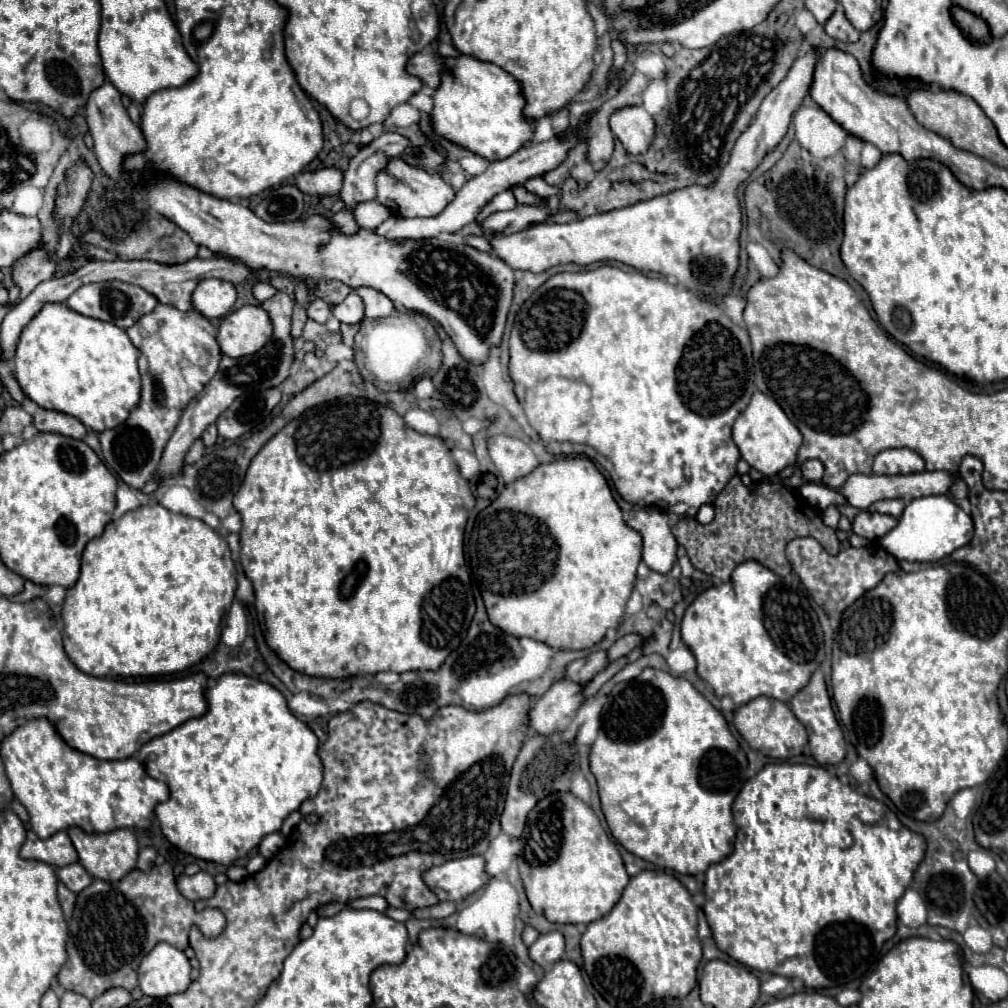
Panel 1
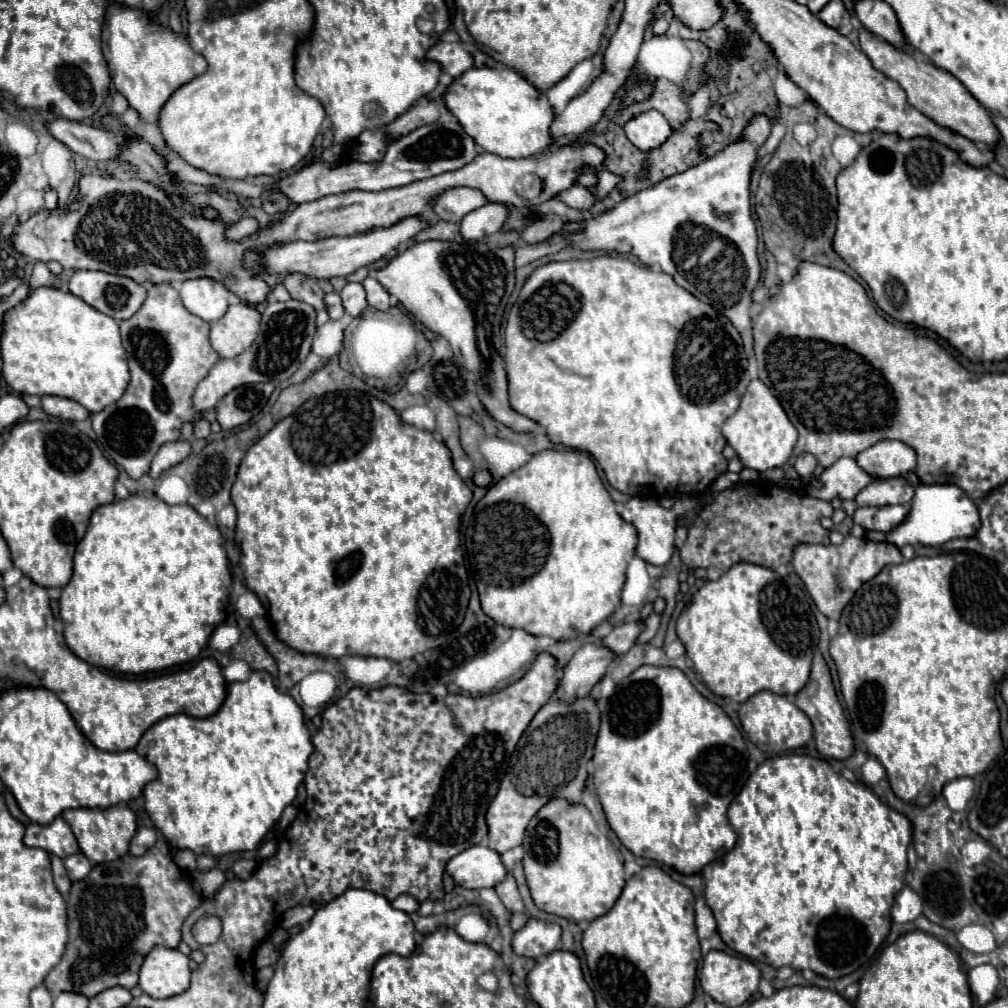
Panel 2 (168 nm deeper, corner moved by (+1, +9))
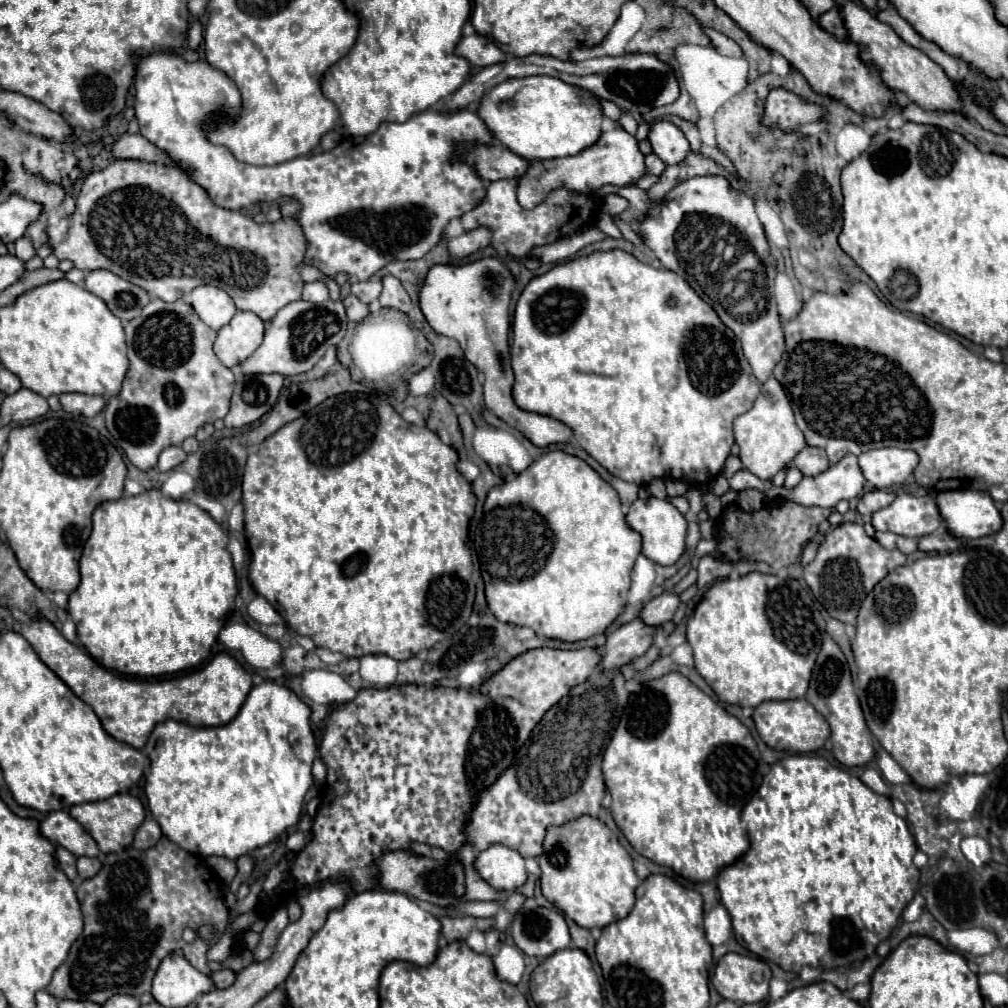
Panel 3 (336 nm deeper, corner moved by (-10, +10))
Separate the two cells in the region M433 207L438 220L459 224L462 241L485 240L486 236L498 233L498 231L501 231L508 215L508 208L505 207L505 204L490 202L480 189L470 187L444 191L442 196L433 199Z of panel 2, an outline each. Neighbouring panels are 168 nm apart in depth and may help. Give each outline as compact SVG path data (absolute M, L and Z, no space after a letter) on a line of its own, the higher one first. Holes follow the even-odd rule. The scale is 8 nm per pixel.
M453 188L433 199L434 212L438 220L460 223L468 213L491 203L488 197L476 188Z
M491 202L468 213L459 223L462 241L485 240L486 236L501 231L508 208L503 203Z

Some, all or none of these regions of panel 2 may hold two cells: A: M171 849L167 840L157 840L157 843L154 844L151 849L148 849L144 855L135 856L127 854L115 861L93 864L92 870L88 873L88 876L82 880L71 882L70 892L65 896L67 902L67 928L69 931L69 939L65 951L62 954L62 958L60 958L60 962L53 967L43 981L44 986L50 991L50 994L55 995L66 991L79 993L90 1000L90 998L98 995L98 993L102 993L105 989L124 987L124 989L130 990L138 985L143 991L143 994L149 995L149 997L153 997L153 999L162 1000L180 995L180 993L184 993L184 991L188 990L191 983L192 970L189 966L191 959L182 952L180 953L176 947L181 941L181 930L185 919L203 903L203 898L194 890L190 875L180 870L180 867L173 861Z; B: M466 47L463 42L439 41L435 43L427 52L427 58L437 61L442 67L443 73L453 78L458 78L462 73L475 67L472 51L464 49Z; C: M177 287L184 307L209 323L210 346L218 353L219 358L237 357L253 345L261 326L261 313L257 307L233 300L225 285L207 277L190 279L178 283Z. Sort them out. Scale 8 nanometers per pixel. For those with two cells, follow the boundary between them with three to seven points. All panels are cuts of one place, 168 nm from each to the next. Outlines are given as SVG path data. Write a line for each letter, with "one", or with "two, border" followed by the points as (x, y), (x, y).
A: two, border (175, 948), (156, 945), (143, 958), (138, 972), (138, 984)
B: one
C: two, border (233, 300), (221, 317), (209, 324)

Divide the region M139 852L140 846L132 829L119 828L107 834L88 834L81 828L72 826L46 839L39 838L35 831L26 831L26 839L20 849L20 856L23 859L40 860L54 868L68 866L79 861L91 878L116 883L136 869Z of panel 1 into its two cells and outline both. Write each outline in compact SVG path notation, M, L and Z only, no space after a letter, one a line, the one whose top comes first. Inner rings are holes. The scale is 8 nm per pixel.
M72 826L66 831L75 847L79 863L87 870L91 878L116 883L136 869L140 846L132 829L119 828L107 834L88 834L81 828Z
M26 831L26 839L20 849L20 856L23 859L40 860L54 868L78 862L77 852L67 831L59 831L46 839L39 838L35 831Z

